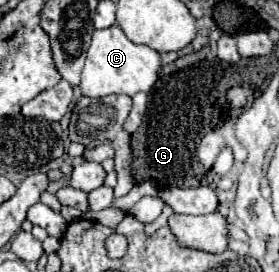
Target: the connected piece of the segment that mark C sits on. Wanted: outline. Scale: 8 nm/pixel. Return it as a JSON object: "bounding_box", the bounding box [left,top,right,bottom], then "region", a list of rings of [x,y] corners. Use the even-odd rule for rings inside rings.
{"bounding_box":[82,25,160,97],"region":[[[118,25],[94,31],[92,45],[88,49],[88,59],[82,71],[82,95],[86,97],[106,97],[112,93],[134,95],[138,91],[150,91],[156,83],[160,69],[160,55],[148,45],[132,43]]]}

